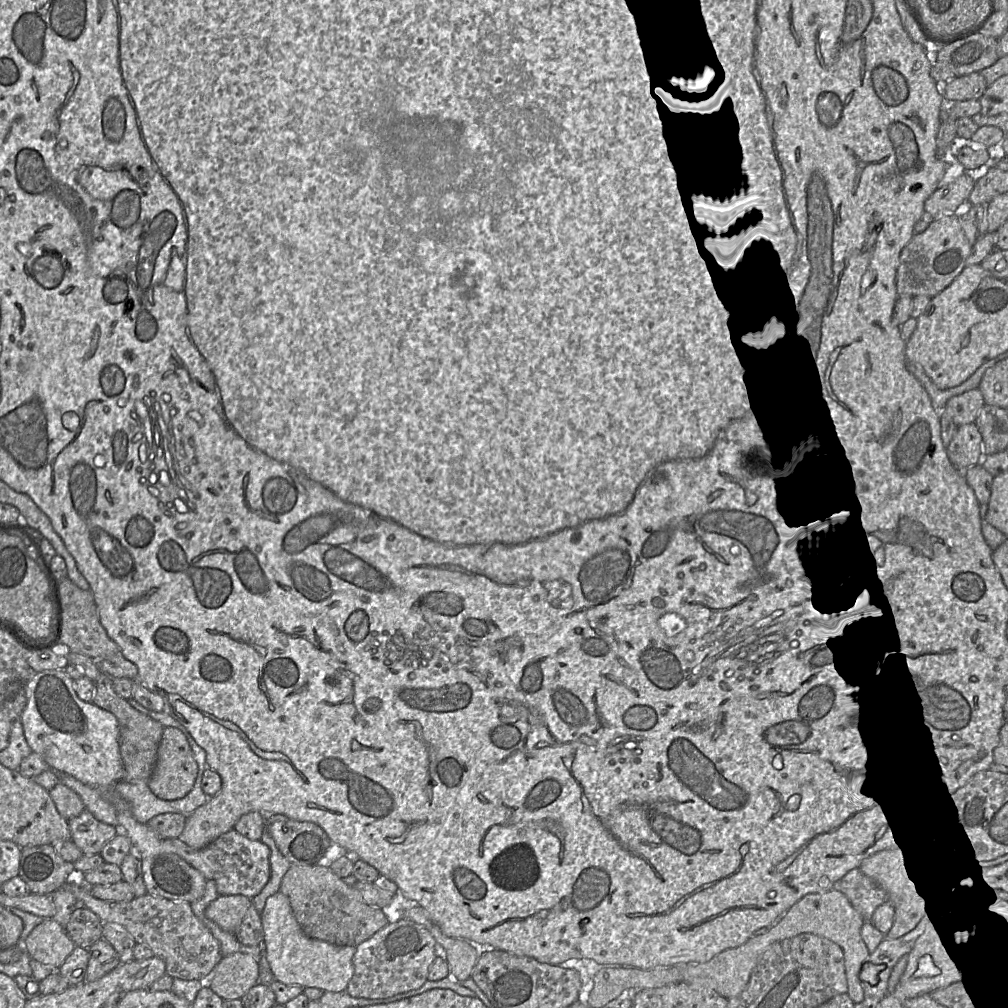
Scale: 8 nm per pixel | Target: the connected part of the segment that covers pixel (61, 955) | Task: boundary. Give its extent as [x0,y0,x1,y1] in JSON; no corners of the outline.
[24,918,76,968]

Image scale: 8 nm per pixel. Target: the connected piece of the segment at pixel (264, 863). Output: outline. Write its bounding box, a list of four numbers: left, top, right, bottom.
[201,829,271,896]

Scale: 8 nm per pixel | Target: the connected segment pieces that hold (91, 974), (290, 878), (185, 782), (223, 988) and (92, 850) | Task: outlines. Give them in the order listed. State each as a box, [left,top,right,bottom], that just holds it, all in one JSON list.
[[85,938,119,982],[279,864,389,947],[147,727,198,800],[204,952,259,1000],[68,809,119,855]]

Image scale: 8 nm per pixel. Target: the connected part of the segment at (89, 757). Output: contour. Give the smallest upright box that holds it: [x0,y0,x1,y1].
[20,669,123,789]

